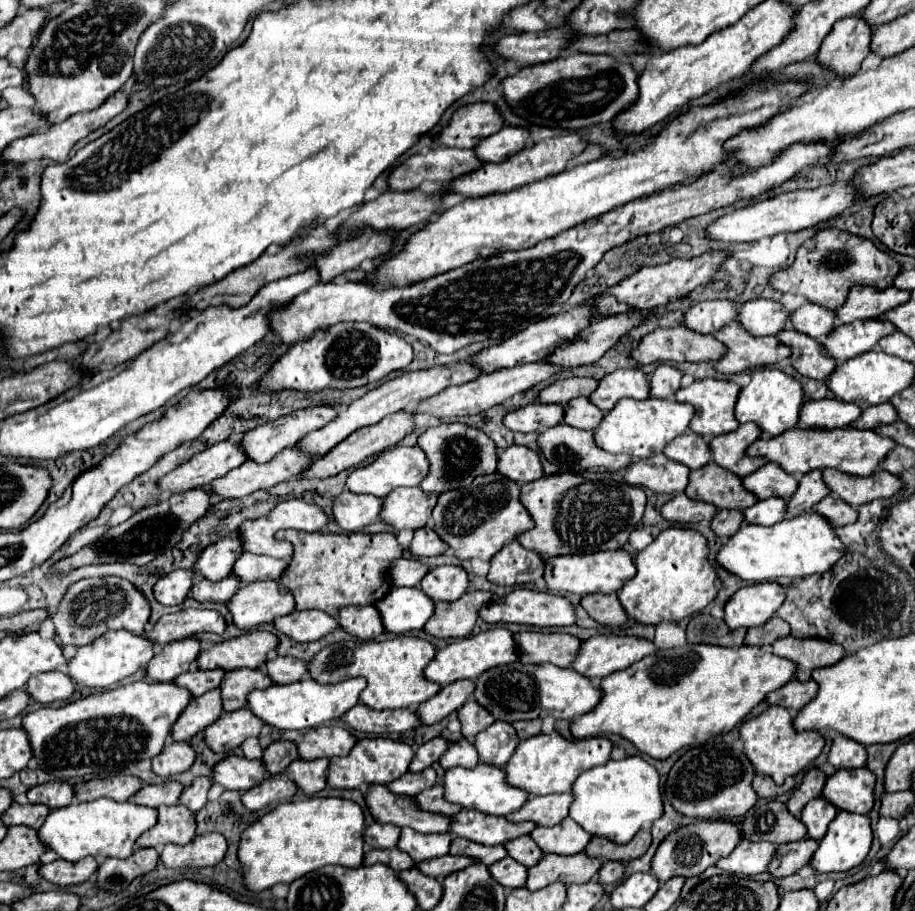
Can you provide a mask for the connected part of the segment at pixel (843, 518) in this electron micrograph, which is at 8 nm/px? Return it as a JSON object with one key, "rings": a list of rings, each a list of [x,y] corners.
{"rings":[[[831,494],[825,496],[821,502],[817,502],[813,506],[813,510],[817,514],[821,514],[833,528],[851,524],[851,522],[855,522],[855,516],[857,516],[855,508],[851,508],[849,504],[843,504],[843,500],[839,500],[837,496],[831,496]]]}

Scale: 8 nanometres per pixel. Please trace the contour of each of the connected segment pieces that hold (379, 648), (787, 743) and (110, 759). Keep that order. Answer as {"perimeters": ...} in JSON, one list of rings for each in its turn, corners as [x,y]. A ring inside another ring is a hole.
{"perimeters":[[[[399,636],[395,640],[383,640],[383,642],[349,640],[349,642],[329,644],[323,650],[319,650],[307,662],[307,670],[311,680],[319,684],[335,684],[347,678],[363,676],[367,680],[367,686],[361,692],[359,700],[375,710],[415,708],[427,698],[435,696],[441,688],[423,678],[423,668],[433,656],[435,656],[433,644],[423,638]]],[[[769,706],[763,714],[745,720],[739,728],[739,738],[743,740],[743,752],[753,764],[757,774],[771,776],[775,784],[783,784],[787,776],[795,776],[797,772],[805,770],[823,750],[825,740],[819,732],[795,732],[791,728],[793,714],[787,708]]],[[[141,680],[141,682],[133,682],[127,686],[113,688],[113,690],[91,694],[87,698],[75,700],[61,708],[51,708],[51,706],[39,708],[23,716],[21,728],[27,732],[33,758],[43,772],[59,780],[89,778],[89,776],[103,778],[103,776],[119,774],[139,760],[155,758],[163,750],[163,746],[169,742],[171,724],[175,724],[175,720],[179,718],[183,708],[189,704],[189,700],[191,700],[191,694],[185,688],[175,686],[173,682],[149,684]]]]}

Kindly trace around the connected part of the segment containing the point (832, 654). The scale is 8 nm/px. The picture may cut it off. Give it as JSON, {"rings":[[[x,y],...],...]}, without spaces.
{"rings":[[[785,636],[775,640],[771,646],[773,646],[773,654],[795,662],[797,666],[795,678],[801,682],[809,680],[815,668],[837,664],[847,654],[843,646],[827,640],[817,640],[817,638],[799,640],[793,636]]]}

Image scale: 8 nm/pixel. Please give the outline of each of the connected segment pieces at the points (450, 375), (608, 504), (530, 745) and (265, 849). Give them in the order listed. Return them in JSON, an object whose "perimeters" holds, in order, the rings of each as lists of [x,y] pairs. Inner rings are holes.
{"perimeters":[[[[461,362],[461,364],[455,364],[455,366],[435,366],[435,368],[429,368],[429,370],[419,370],[419,372],[405,372],[389,382],[383,382],[379,384],[377,388],[369,390],[363,398],[355,400],[349,404],[349,408],[337,412],[337,416],[325,424],[323,428],[311,432],[309,436],[305,436],[303,440],[299,440],[295,444],[295,448],[307,456],[313,456],[313,458],[321,458],[325,456],[331,448],[335,448],[341,440],[345,440],[349,434],[353,434],[355,430],[359,428],[365,428],[365,426],[371,426],[371,424],[377,424],[381,422],[385,416],[393,414],[393,412],[399,412],[399,410],[409,410],[411,404],[417,404],[425,398],[431,398],[435,394],[439,394],[441,390],[449,388],[449,386],[457,386],[457,384],[463,384],[463,382],[469,382],[469,380],[475,380],[481,372],[475,372],[475,368],[471,368],[471,364],[467,362]]],[[[561,472],[553,476],[541,476],[535,482],[521,486],[521,504],[527,508],[535,526],[521,532],[515,540],[543,558],[563,556],[563,554],[593,554],[599,550],[619,550],[625,546],[629,534],[637,528],[645,510],[645,492],[641,488],[631,488],[629,484],[617,480],[585,480],[579,474]]],[[[551,732],[523,740],[503,770],[507,776],[507,784],[525,790],[529,796],[543,796],[557,792],[561,794],[561,792],[571,792],[571,784],[577,780],[581,772],[609,762],[609,754],[611,754],[611,742],[607,738],[595,736],[587,740],[565,740],[557,732]]],[[[309,798],[309,800],[299,800],[299,802],[287,802],[279,804],[275,810],[267,812],[263,818],[253,822],[239,840],[239,850],[237,858],[243,868],[243,884],[251,892],[261,892],[271,888],[277,882],[291,884],[299,876],[319,870],[321,866],[327,864],[337,864],[345,868],[357,868],[363,864],[363,810],[343,798]]]]}

